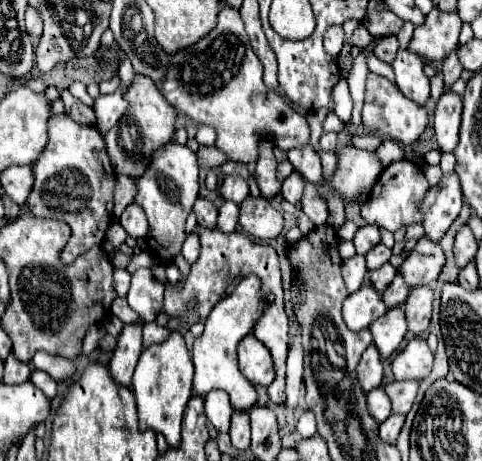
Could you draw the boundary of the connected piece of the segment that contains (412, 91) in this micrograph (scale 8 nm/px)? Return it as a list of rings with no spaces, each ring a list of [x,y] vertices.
[[[405,22],[403,28],[397,34],[399,40],[399,52],[395,56],[395,60],[391,62],[391,68],[395,72],[395,84],[397,88],[411,98],[415,104],[425,104],[431,96],[429,92],[429,78],[423,74],[423,60],[417,58],[415,54],[407,52],[407,44],[409,38],[413,34],[415,26],[411,22]]]

